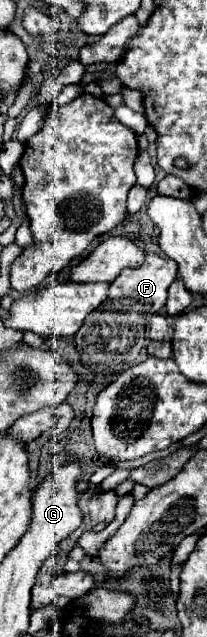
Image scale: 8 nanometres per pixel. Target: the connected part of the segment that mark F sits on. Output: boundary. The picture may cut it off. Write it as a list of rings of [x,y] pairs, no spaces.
[[[147,254],[141,268],[127,268],[111,282],[109,294],[121,294],[129,310],[155,314],[165,306],[167,288],[177,278],[177,264],[171,258]]]

